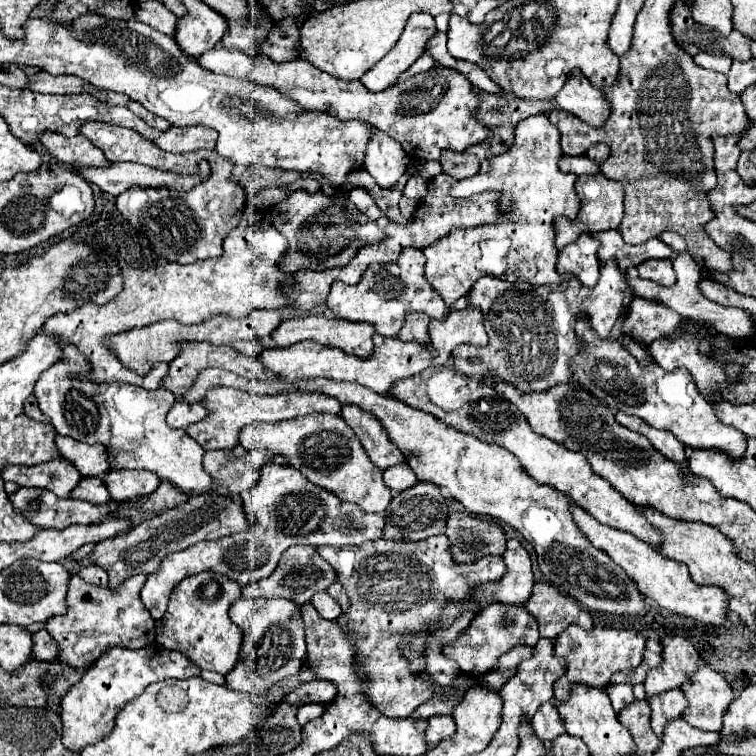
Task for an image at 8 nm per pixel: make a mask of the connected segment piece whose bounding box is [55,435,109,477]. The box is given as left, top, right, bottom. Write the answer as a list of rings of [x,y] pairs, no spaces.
[[[57,435],[55,443],[59,453],[69,459],[83,477],[97,477],[109,469],[107,449],[103,445],[87,445],[63,435]]]

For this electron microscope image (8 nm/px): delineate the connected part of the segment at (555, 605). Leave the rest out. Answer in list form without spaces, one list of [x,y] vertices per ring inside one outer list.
[[[535,583],[533,595],[527,601],[527,609],[531,615],[535,615],[541,637],[547,639],[555,639],[569,625],[579,625],[585,631],[593,629],[593,617],[589,611],[545,583]]]

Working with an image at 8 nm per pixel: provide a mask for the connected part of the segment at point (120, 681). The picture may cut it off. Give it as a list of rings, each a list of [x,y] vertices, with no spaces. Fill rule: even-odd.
[[[113,647],[113,649],[105,651],[89,667],[89,671],[83,675],[83,679],[77,685],[73,685],[69,689],[69,693],[65,695],[65,699],[61,701],[61,717],[63,717],[63,739],[61,741],[63,741],[63,745],[71,751],[81,751],[85,745],[105,737],[105,733],[109,733],[113,729],[115,713],[119,713],[119,709],[125,707],[127,701],[141,695],[147,685],[151,685],[155,681],[169,679],[169,677],[181,679],[181,677],[195,677],[195,675],[199,675],[197,665],[193,665],[185,655],[181,655],[177,651],[167,651],[167,649],[157,651],[155,647],[143,647],[143,649],[135,649],[135,651],[133,649],[123,649],[123,647]]]

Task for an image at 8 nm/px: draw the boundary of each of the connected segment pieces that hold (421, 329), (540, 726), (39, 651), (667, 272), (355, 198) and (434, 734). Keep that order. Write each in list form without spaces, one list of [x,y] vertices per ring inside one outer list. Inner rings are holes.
[[[413,313],[409,315],[409,321],[405,321],[405,329],[401,329],[401,333],[397,335],[401,341],[419,341],[419,343],[429,343],[427,337],[427,325],[429,325],[429,317],[427,321],[423,317],[419,317],[421,313]]]
[[[543,703],[537,713],[531,719],[531,729],[533,733],[543,741],[543,743],[551,743],[555,737],[565,733],[563,721],[557,713],[557,707],[553,703]]]
[[[45,629],[33,635],[33,657],[39,661],[53,661],[59,657],[59,645]]]
[[[649,259],[637,267],[637,273],[645,279],[657,281],[663,287],[671,287],[675,283],[673,265],[667,259]]]
[[[353,187],[353,189],[349,191],[349,201],[351,201],[363,215],[367,215],[369,219],[379,219],[379,217],[381,217],[381,211],[379,211],[379,207],[375,205],[373,197],[367,193],[367,189],[363,189],[363,187]]]
[[[433,715],[433,717],[427,719],[427,723],[429,723],[429,727],[427,727],[425,739],[427,739],[429,751],[435,749],[443,739],[453,737],[455,731],[457,731],[453,715]]]

